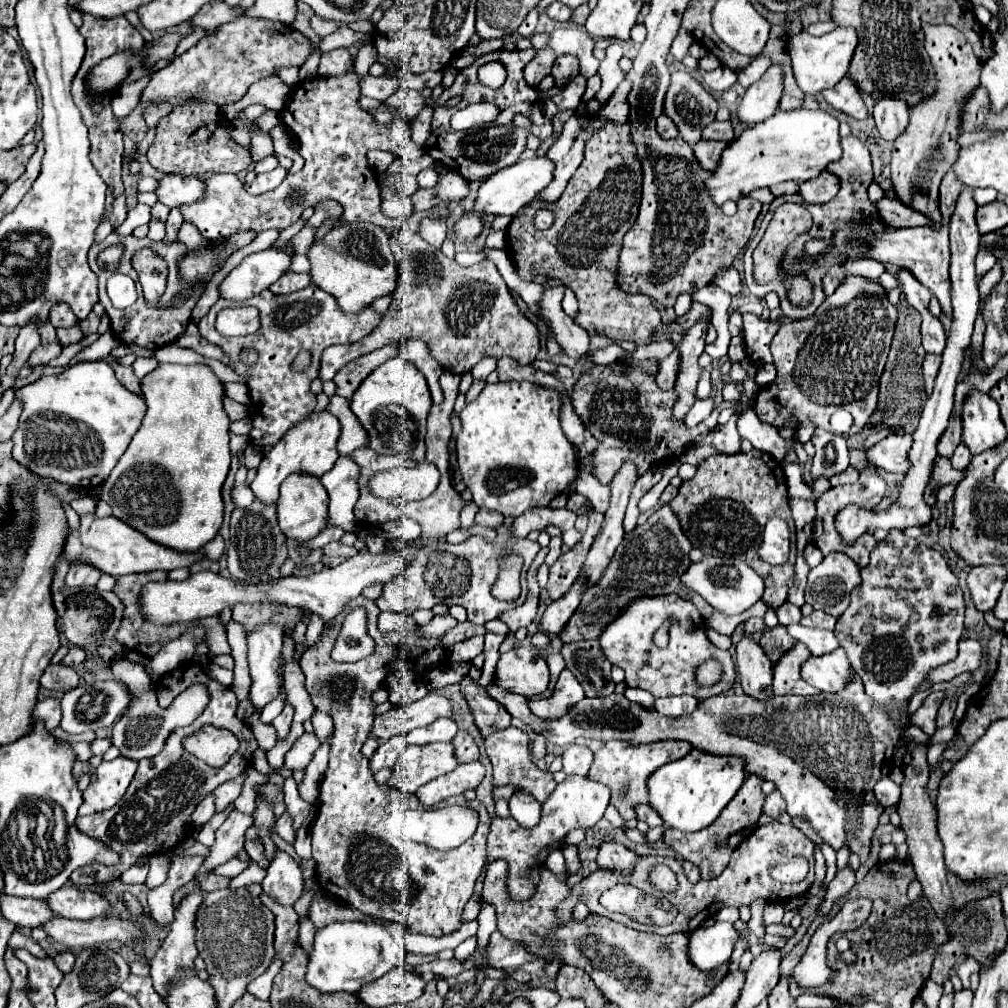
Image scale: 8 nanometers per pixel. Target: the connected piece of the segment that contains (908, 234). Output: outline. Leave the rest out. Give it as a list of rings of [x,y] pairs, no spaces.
[[[949,220],[941,222],[939,228],[925,224],[913,228],[889,228],[885,232],[869,232],[863,238],[857,238],[855,254],[859,258],[871,258],[883,264],[895,264],[909,270],[921,284],[925,284],[931,294],[935,294],[941,302],[941,308],[947,316],[951,316],[951,300],[949,300]]]

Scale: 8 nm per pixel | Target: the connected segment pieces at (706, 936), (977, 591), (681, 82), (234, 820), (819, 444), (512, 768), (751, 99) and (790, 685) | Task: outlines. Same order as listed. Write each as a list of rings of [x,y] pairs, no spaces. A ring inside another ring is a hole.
[[[715,922],[707,928],[697,928],[689,934],[689,962],[697,966],[701,972],[709,972],[723,962],[729,962],[733,946],[739,934],[729,922]]]
[[[999,564],[977,566],[971,570],[971,574],[967,578],[967,586],[971,590],[971,598],[979,612],[993,610],[1005,580],[1007,580],[1007,572]]]
[[[673,72],[665,98],[665,114],[677,124],[679,136],[691,146],[701,140],[703,128],[715,120],[717,100],[689,74]]]
[[[233,810],[223,826],[217,830],[215,844],[209,848],[209,856],[205,858],[203,866],[197,870],[197,874],[207,872],[217,868],[219,864],[227,862],[229,858],[237,856],[239,850],[243,850],[243,840],[245,840],[245,830],[253,824],[253,816],[243,814]]]
[[[815,430],[811,438],[815,446],[815,456],[811,464],[811,480],[833,478],[849,466],[849,452],[843,436],[831,434],[827,430]]]
[[[509,726],[509,728],[485,738],[485,752],[487,752],[487,756],[491,758],[491,764],[493,764],[493,780],[495,780],[495,786],[515,784],[519,790],[533,794],[539,802],[545,802],[549,798],[549,794],[555,790],[557,782],[553,780],[551,772],[539,770],[531,762],[529,752],[527,752],[527,742],[529,742],[527,732],[519,730],[515,726]]]
[[[771,66],[753,86],[747,88],[739,104],[739,118],[749,124],[763,122],[777,112],[781,94],[781,66]]]
[[[795,642],[777,662],[775,662],[775,680],[773,680],[773,690],[777,696],[783,694],[819,694],[813,690],[813,686],[805,684],[801,678],[801,664],[809,658],[809,650],[805,644]]]

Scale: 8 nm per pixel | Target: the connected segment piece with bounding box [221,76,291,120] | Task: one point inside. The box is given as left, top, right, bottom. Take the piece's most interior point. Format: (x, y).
(271, 92)

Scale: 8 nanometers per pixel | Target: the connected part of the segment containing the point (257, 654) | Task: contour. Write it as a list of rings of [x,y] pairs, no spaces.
[[[265,624],[249,634],[249,668],[251,668],[251,692],[249,700],[253,706],[263,708],[267,702],[281,694],[279,678],[279,656],[281,656],[281,626]]]

